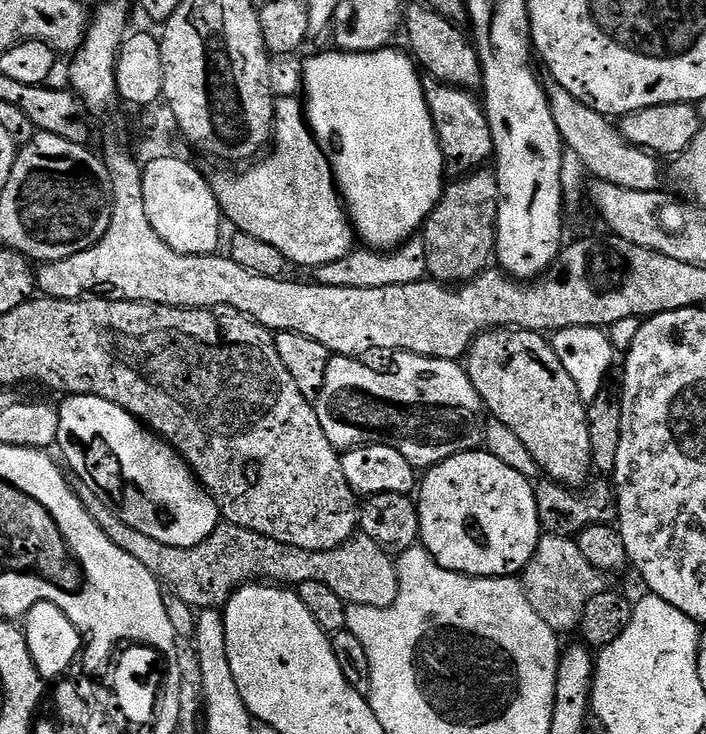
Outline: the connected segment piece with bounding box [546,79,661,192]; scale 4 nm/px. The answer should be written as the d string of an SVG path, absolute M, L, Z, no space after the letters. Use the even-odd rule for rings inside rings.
M549 79L546 91L550 110L556 116L561 140L570 149L571 155L580 160L591 175L593 172L596 180L605 180L614 186L643 192L655 192L661 187L661 161L653 153L631 144L609 117L578 102L578 98L574 98L574 94L570 94L570 90L562 87L557 80Z

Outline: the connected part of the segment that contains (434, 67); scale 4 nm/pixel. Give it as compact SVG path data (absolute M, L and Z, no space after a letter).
M425 3L414 4L404 12L404 30L408 32L409 49L417 63L428 68L428 74L457 88L476 90L484 83L484 72L480 66L480 56L475 43L459 29L457 23L446 19Z

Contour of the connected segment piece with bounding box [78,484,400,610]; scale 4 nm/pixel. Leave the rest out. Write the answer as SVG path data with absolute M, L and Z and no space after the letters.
M80 484L78 495L88 513L94 518L96 525L122 550L126 550L135 560L142 562L142 566L146 566L146 570L153 572L156 579L169 593L172 591L182 603L189 604L194 608L193 610L219 609L228 603L228 599L240 585L255 581L257 578L283 582L288 586L300 586L296 584L304 584L307 580L317 580L318 583L325 584L338 599L345 600L345 605L348 606L361 604L375 608L389 608L398 598L400 583L396 573L396 560L384 549L379 548L370 537L363 534L353 536L352 539L345 542L343 548L337 548L335 552L307 552L301 548L291 548L285 544L279 544L277 540L271 540L257 532L224 522L212 532L210 538L206 538L200 544L177 546L163 544L150 538L142 530L134 530L134 526L127 524L119 512L104 497L98 496L90 486Z

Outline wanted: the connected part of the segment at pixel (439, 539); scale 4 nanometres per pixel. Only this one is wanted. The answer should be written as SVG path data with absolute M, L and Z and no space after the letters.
M486 450L460 452L457 456L446 458L441 464L435 464L433 468L427 469L418 484L418 507L420 509L419 543L446 570L461 572L464 576L515 577L517 574L523 573L524 567L530 562L530 558L534 558L534 550L538 546L542 535L540 519L538 518L538 506L536 505L536 489L533 481L529 477L518 474L518 470L506 466L506 462L494 458Z

